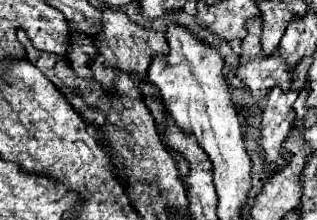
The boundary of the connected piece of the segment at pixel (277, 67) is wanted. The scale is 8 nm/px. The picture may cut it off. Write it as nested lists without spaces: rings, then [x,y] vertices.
[[[260,16],[248,20],[248,34],[244,38],[240,66],[236,70],[236,76],[254,92],[256,98],[266,96],[274,86],[280,86],[282,90],[292,86],[292,66],[288,66],[288,62],[280,62],[280,50],[276,50],[272,58],[264,58],[264,54],[260,54],[260,22]]]

